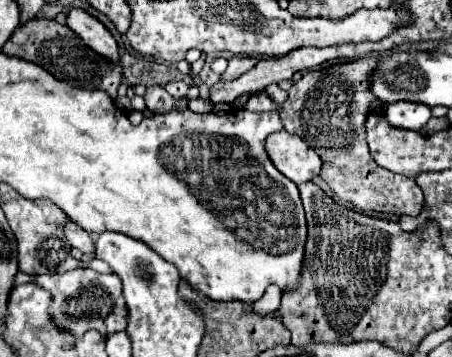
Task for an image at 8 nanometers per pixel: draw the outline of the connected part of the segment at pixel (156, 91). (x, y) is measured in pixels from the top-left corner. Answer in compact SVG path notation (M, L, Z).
M147 87L145 93L145 101L147 101L147 109L157 115L157 113L169 113L171 109L187 109L187 99L179 99L175 101L163 87Z

